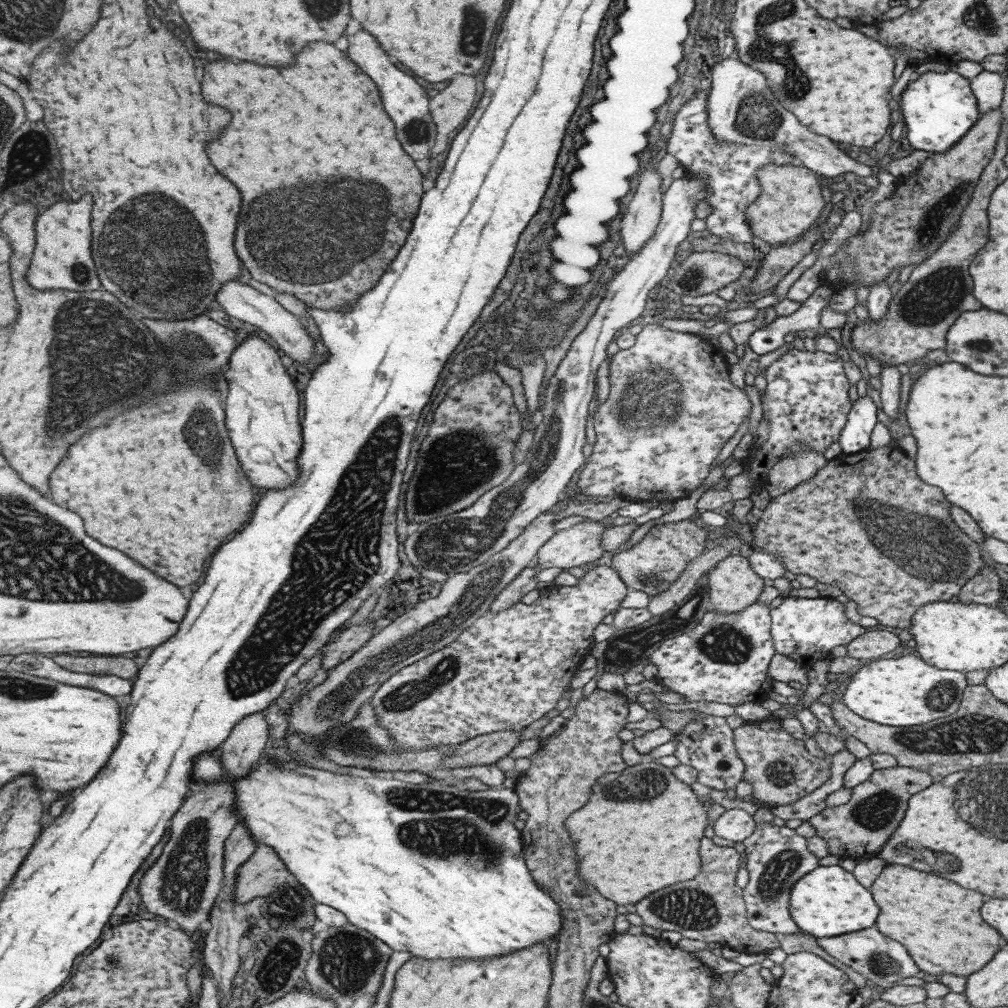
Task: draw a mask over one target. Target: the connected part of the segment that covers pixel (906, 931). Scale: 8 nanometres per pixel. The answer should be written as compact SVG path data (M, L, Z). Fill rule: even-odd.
M885 866L871 886L879 906L877 930L905 946L925 977L951 973L966 977L977 972L1006 942L979 918L983 896L975 890L955 886L945 878L921 874L907 866Z

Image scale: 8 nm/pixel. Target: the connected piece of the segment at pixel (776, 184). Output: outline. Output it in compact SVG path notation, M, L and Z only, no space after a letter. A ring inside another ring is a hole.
M771 163L757 169L756 177L760 184L758 197L744 208L753 237L773 246L785 245L795 241L817 221L824 207L824 198L817 183L821 178L812 170L802 165L777 166Z

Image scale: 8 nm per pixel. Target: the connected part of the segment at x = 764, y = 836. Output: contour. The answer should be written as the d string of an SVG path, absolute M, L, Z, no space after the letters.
M770 822L756 824L752 835L741 841L743 844L742 866L748 872L748 881L742 890L746 906L747 924L755 930L770 933L802 932L791 920L788 911L788 896L793 883L811 869L819 866L818 858L806 849L806 839L798 836L793 829L776 826Z

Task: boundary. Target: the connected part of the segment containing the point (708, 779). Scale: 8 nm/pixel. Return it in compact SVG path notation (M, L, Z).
M705 714L686 723L682 730L673 733L671 737L676 740L673 756L679 760L679 764L689 765L696 770L696 781L699 784L721 791L735 788L744 766L735 754L732 729L723 717Z

